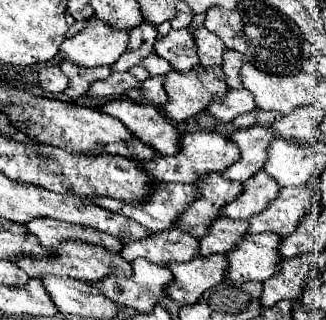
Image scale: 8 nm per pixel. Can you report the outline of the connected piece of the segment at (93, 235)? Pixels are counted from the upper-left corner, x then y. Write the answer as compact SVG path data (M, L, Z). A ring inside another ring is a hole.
M39 217L29 223L23 223L23 227L29 233L33 233L41 241L41 245L45 245L47 249L57 249L57 245L67 239L79 239L79 241L103 245L105 249L113 253L121 251L121 241L117 241L113 235L101 233L97 229L85 229L83 225L69 225L63 221L49 219L49 217Z

